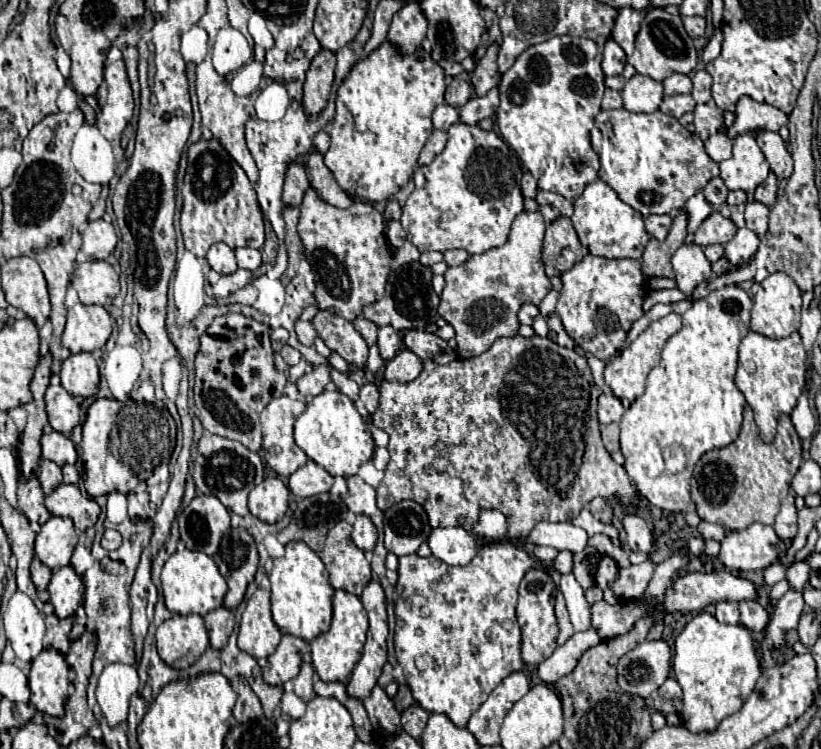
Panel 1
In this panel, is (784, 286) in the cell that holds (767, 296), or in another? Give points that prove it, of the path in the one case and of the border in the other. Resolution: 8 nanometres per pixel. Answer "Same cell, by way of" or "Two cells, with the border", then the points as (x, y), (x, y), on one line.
Same cell, by way of (769, 296)

